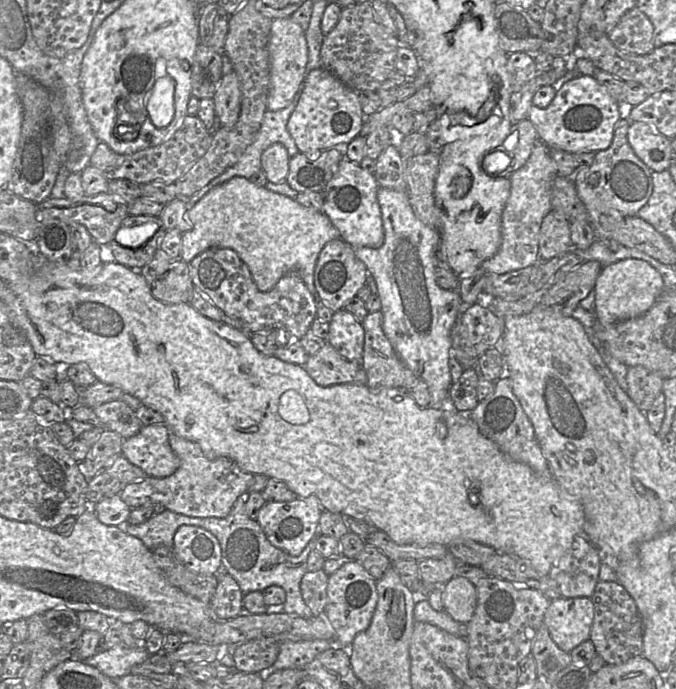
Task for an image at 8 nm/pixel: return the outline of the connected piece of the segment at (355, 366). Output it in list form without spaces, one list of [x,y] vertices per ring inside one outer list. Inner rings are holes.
[[[327,342],[315,354],[308,355],[303,367],[320,386],[367,384],[367,376],[360,362],[346,359]]]

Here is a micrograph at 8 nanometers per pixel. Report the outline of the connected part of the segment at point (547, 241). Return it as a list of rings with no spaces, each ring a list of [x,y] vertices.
[[[551,210],[541,224],[539,258],[548,261],[573,248],[570,223],[560,213]]]

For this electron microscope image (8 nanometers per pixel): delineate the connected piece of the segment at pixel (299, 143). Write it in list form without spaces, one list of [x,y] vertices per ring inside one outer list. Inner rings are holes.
[[[320,67],[306,75],[302,94],[287,122],[287,130],[299,152],[306,156],[319,156],[329,149],[337,149],[346,155],[348,144],[360,135],[363,123],[364,113],[357,93],[330,71]]]

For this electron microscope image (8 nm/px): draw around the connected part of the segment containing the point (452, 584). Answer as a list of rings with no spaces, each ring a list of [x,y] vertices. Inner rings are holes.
[[[453,576],[441,589],[444,611],[455,621],[468,623],[477,605],[476,587],[464,577]]]

